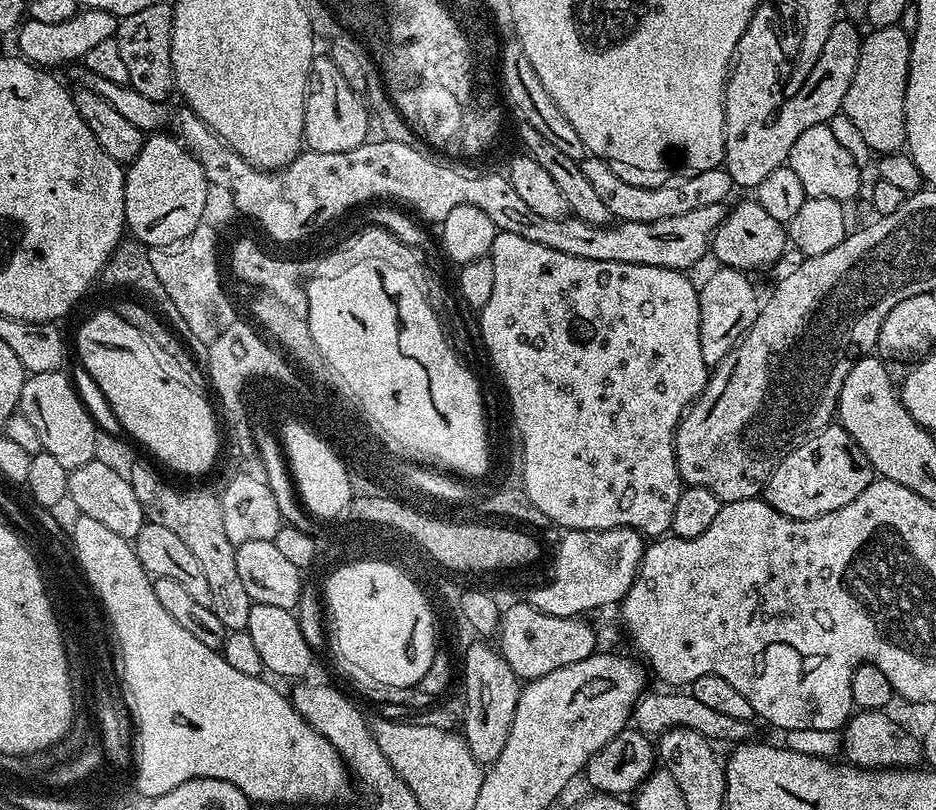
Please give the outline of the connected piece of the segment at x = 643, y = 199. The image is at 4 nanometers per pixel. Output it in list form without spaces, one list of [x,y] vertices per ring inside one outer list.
[[[589,155],[579,161],[579,166],[592,189],[598,193],[598,198],[605,204],[606,210],[610,210],[617,221],[658,222],[658,218],[675,218],[677,214],[686,214],[689,210],[702,210],[702,206],[724,204],[727,196],[734,192],[732,179],[724,166],[694,172],[685,175],[685,180],[672,180],[669,184],[656,184],[653,188],[643,188],[640,184],[623,180],[609,161],[598,156]]]

